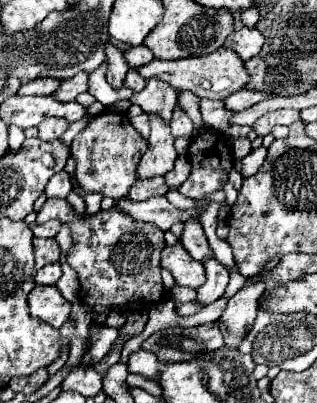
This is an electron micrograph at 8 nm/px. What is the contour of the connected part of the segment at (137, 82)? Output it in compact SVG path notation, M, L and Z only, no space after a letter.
M130 69L130 71L128 71L128 75L126 75L126 79L124 79L124 85L126 85L126 87L130 87L132 91L140 91L140 89L144 89L146 79L144 79L144 77L140 77L134 69Z

